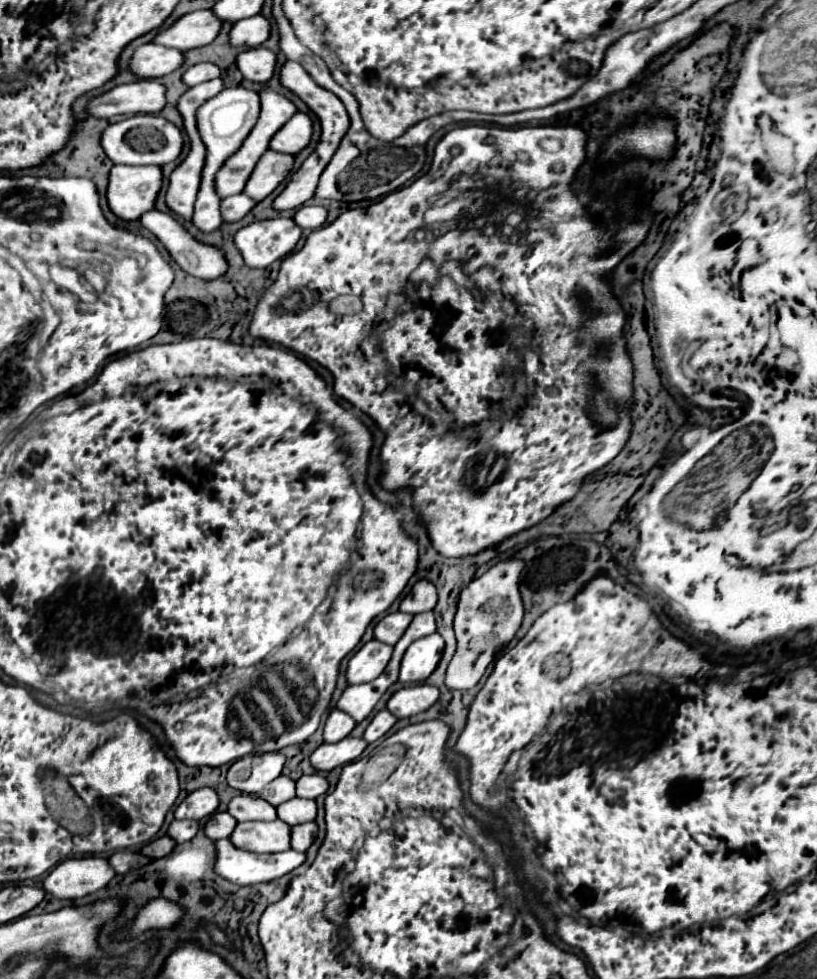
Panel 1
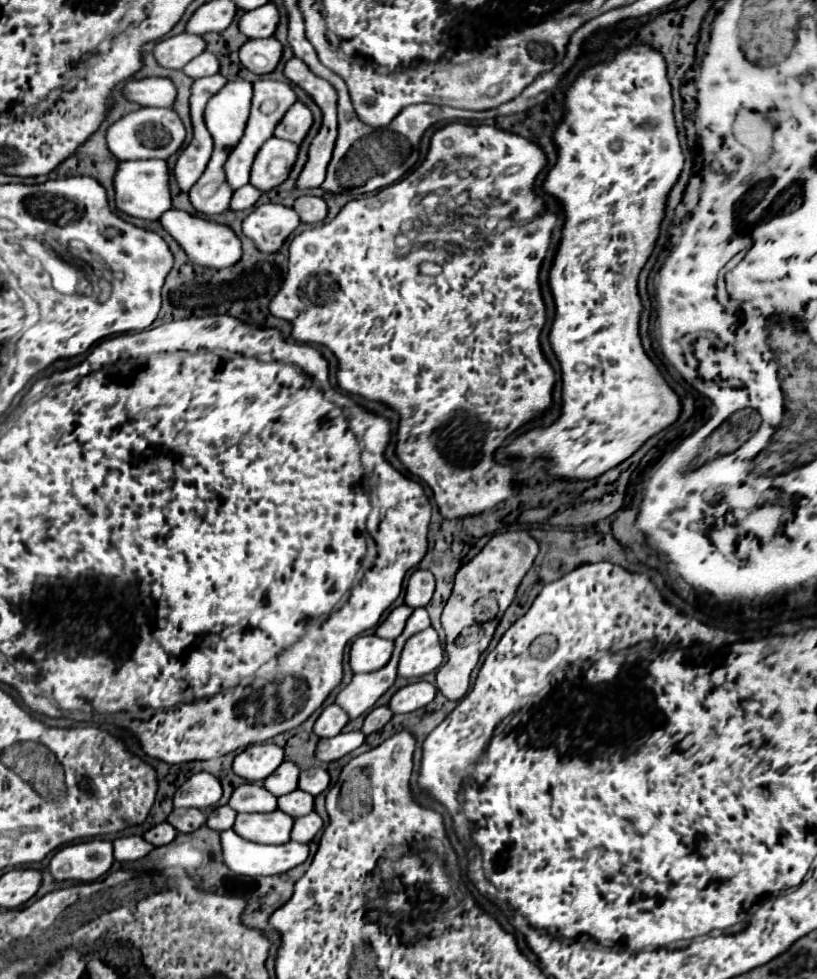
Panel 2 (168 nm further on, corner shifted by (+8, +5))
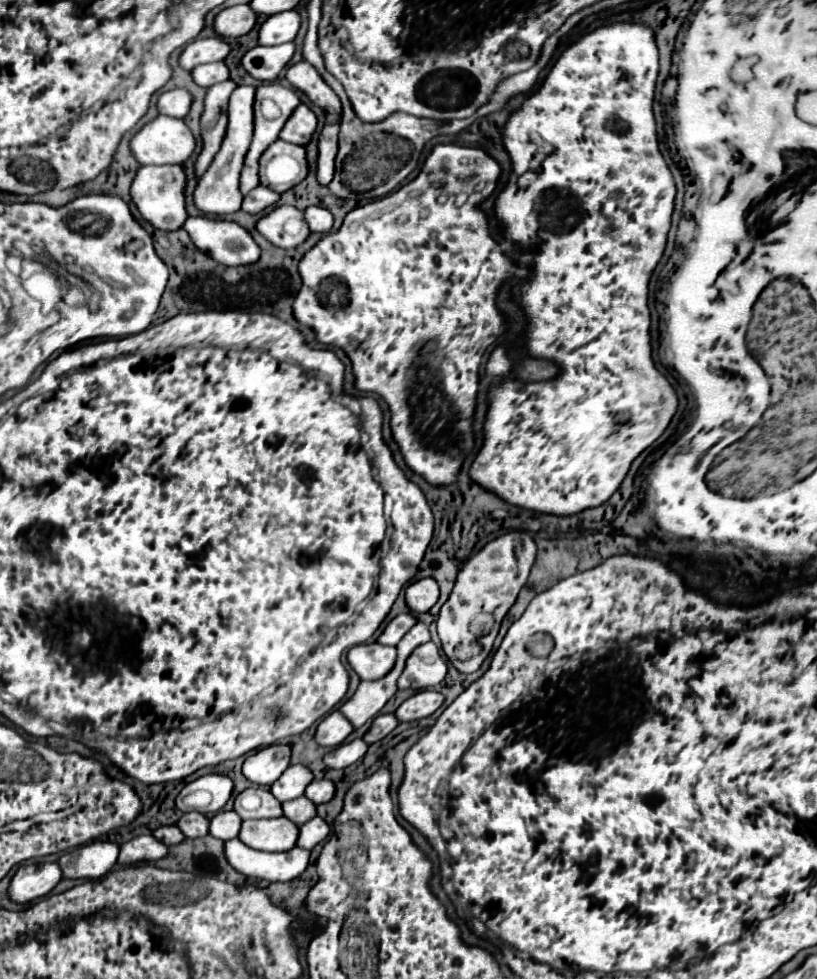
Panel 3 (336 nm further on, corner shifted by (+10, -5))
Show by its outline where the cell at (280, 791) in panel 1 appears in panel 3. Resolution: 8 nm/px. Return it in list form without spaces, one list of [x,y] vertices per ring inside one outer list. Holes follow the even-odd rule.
[[[292,764],[286,768],[286,772],[282,774],[282,778],[278,778],[278,782],[274,782],[270,786],[270,792],[280,800],[294,800],[298,796],[304,794],[306,786],[314,780],[314,774],[310,768],[302,766],[302,764]]]

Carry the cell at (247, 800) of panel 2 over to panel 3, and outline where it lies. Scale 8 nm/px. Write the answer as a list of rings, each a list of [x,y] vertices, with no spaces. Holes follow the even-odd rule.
[[[252,786],[240,792],[234,800],[234,810],[242,820],[250,818],[278,818],[282,816],[282,804],[274,798],[268,788]]]

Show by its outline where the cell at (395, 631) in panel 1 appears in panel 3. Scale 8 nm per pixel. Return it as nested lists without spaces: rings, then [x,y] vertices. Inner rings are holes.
[[[398,614],[396,618],[392,618],[392,620],[388,622],[388,626],[386,626],[384,632],[380,634],[378,642],[380,642],[380,644],[388,644],[388,646],[396,646],[396,644],[402,640],[402,636],[404,636],[416,622],[418,622],[418,620],[416,620],[414,614]]]

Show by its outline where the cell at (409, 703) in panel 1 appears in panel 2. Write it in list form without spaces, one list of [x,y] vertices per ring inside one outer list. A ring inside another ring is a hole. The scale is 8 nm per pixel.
[[[414,682],[406,684],[400,688],[392,698],[390,698],[390,710],[394,714],[404,714],[404,712],[414,712],[418,708],[424,708],[428,702],[432,702],[436,696],[436,688],[430,682]]]

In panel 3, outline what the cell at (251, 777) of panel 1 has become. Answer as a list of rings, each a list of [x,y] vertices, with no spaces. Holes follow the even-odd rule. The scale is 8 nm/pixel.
[[[270,744],[258,750],[258,754],[250,754],[244,760],[242,772],[250,782],[258,786],[270,786],[282,776],[282,772],[288,766],[290,766],[290,746]]]

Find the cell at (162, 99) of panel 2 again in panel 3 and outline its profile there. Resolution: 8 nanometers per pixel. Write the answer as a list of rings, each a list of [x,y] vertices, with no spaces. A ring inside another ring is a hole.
[[[176,88],[170,92],[164,92],[158,100],[158,112],[174,118],[186,118],[192,106],[192,94],[184,88]]]

